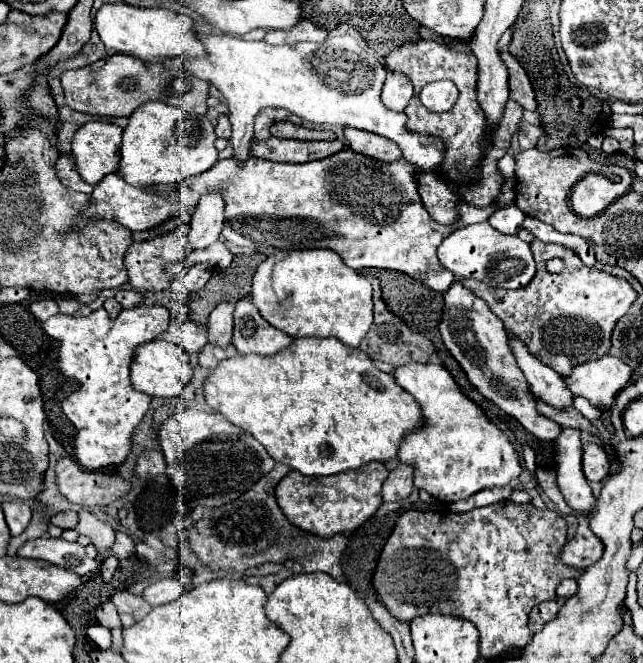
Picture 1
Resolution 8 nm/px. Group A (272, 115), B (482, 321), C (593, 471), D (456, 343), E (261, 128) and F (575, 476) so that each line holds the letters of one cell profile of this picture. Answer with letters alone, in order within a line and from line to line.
A E
B D
C
F

